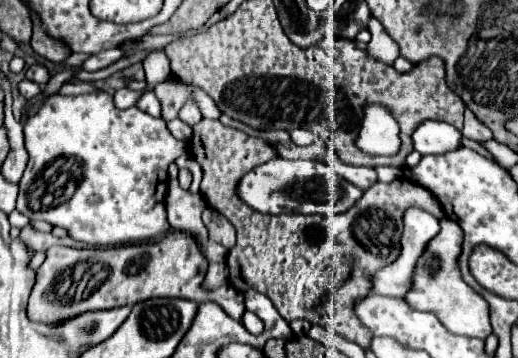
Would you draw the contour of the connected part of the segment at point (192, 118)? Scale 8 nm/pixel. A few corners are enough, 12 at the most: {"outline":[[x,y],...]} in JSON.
{"outline":[[187,102],[178,118],[189,126],[201,120],[201,112],[193,102]]}

